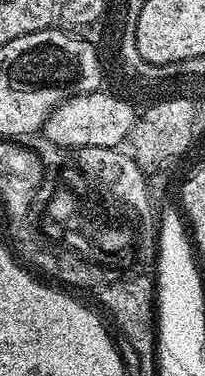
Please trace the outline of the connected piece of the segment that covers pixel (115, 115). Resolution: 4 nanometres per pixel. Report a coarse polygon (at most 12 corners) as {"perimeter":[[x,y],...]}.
{"perimeter":[[106,91],[62,101],[41,133],[67,151],[119,147],[137,110]]}

